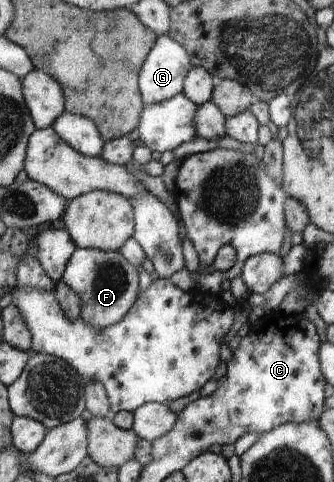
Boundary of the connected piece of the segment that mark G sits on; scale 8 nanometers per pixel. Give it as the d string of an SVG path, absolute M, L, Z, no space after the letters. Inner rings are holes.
M167 35L158 36L139 74L143 105L168 101L183 93L183 82L191 68L190 56L180 43Z

